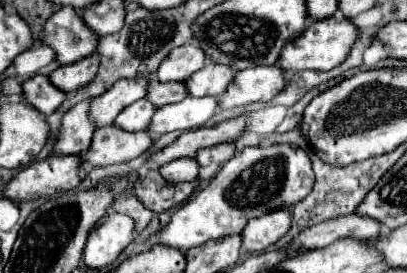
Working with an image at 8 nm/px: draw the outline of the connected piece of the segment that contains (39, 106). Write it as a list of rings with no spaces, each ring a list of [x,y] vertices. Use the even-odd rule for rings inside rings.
[[[35,75],[23,83],[23,95],[31,107],[43,115],[51,115],[67,95],[59,91],[45,75]]]

